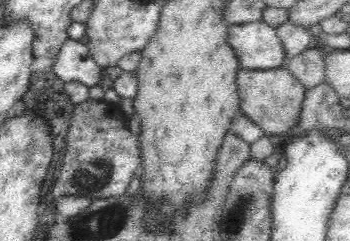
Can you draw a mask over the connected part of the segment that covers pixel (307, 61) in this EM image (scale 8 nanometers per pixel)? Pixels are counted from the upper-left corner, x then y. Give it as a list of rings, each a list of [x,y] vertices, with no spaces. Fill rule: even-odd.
[[[314,45],[307,50],[287,60],[288,71],[305,87],[305,91],[316,88],[325,82],[324,64],[325,55],[321,46]]]

